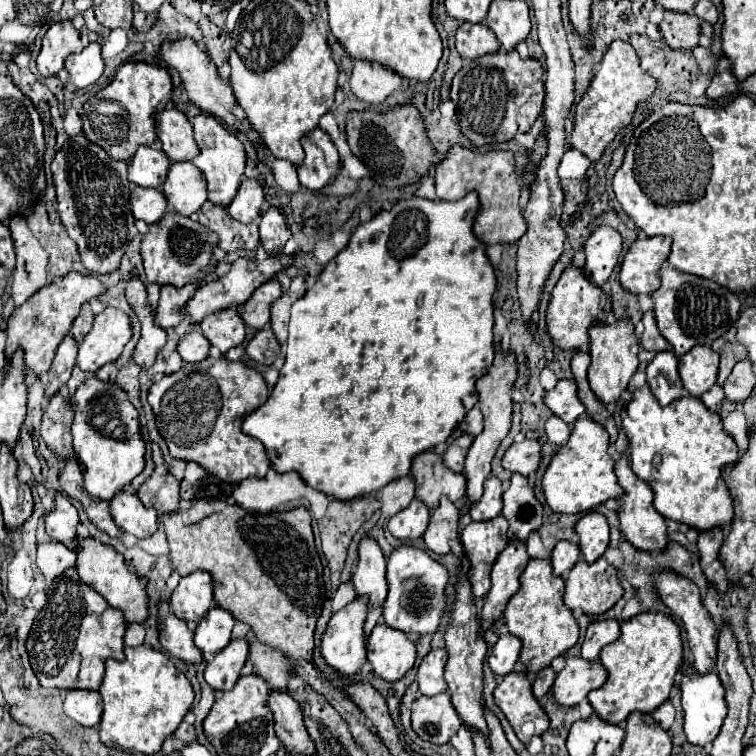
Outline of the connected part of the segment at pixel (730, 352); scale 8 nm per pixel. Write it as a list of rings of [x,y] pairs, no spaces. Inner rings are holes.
[[[734,327],[728,329],[726,335],[722,335],[720,339],[716,339],[712,343],[712,349],[720,355],[720,371],[718,371],[718,385],[722,387],[722,383],[726,381],[726,377],[730,375],[734,363],[746,359],[746,347],[742,347],[742,343],[738,343],[736,339],[736,331]]]

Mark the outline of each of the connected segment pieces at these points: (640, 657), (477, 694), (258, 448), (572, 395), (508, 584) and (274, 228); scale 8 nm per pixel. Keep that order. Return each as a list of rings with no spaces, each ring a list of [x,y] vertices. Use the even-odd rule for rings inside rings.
[[[640,613],[620,627],[620,637],[600,651],[600,663],[608,669],[606,683],[588,693],[594,711],[608,723],[618,725],[632,711],[652,713],[660,707],[674,685],[674,677],[684,661],[680,627],[664,613]]]
[[[460,577],[458,587],[456,587],[456,605],[450,611],[450,625],[446,631],[446,649],[448,649],[448,663],[444,669],[444,677],[448,681],[448,691],[452,697],[452,705],[458,711],[460,719],[464,721],[464,725],[468,729],[476,729],[480,731],[486,739],[488,739],[488,727],[486,727],[486,719],[484,719],[484,697],[482,697],[482,689],[484,689],[484,673],[482,673],[482,663],[486,657],[486,643],[484,639],[478,635],[478,617],[476,617],[476,607],[474,607],[474,595],[470,589],[470,583]]]
[[[186,333],[176,347],[186,363],[180,371],[164,375],[150,387],[148,403],[152,405],[158,433],[166,441],[172,457],[196,461],[226,483],[240,483],[250,475],[264,477],[270,469],[264,445],[244,435],[240,427],[246,415],[268,399],[268,385],[254,367],[242,361],[228,361],[226,357],[214,359],[208,355],[208,347],[210,343],[202,333]]]
[[[562,379],[558,381],[558,385],[546,393],[544,397],[544,403],[550,407],[550,411],[564,419],[566,423],[574,423],[580,415],[586,413],[586,407],[582,407],[582,401],[578,399],[578,387],[574,381],[568,381],[568,379]]]
[[[512,541],[508,547],[498,555],[492,567],[492,589],[486,595],[484,609],[482,609],[482,625],[480,633],[490,629],[504,613],[508,599],[520,589],[520,575],[526,569],[530,555],[522,541]]]
[[[266,207],[260,215],[260,241],[268,253],[278,253],[290,239],[290,231],[276,207]]]

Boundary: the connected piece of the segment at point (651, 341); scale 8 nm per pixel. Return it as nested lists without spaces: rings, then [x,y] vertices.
[[[646,311],[644,317],[642,317],[642,325],[644,325],[644,331],[642,331],[642,337],[640,337],[640,345],[648,351],[668,351],[672,349],[670,343],[662,337],[662,333],[658,331],[656,327],[656,319],[654,319],[654,313],[652,311]]]

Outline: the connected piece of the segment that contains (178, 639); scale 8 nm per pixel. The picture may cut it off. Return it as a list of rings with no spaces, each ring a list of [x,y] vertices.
[[[162,601],[158,603],[160,609],[160,619],[158,619],[158,627],[164,639],[160,639],[162,647],[172,655],[178,657],[186,663],[196,663],[202,659],[202,651],[194,645],[194,631],[188,629],[186,621],[178,619],[176,615],[172,615],[168,611],[168,603]]]

